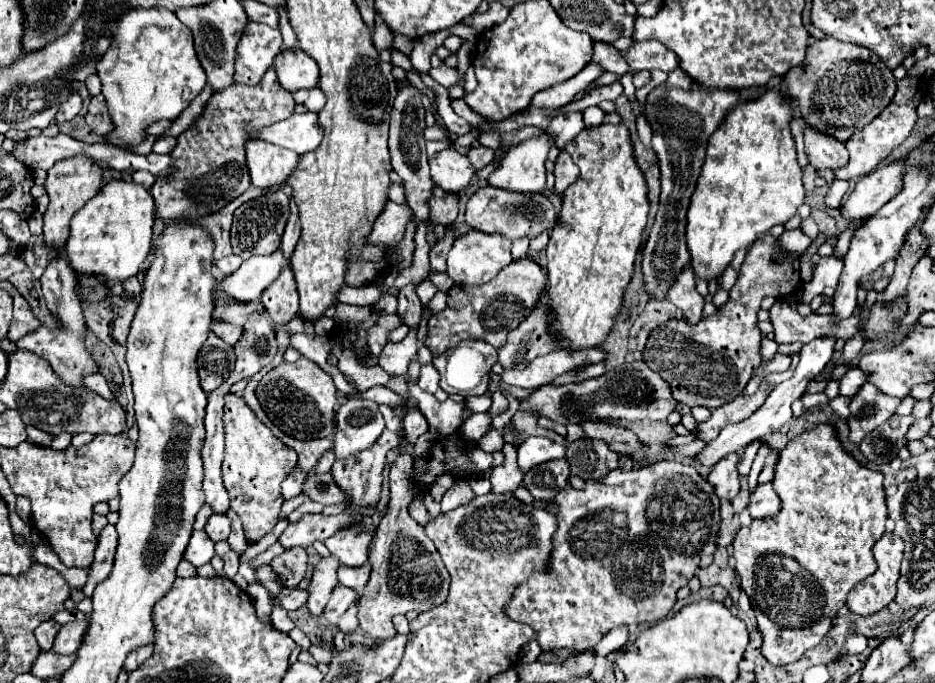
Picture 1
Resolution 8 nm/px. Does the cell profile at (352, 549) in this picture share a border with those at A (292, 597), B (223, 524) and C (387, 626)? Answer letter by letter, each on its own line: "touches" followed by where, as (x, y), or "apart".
A: apart
B: apart
C: touches (368, 548)

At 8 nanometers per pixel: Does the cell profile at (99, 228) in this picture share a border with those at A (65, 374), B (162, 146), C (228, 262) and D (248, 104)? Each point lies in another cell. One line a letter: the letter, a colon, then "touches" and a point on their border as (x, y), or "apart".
A: touches (70, 264)
B: apart
C: apart
D: touches (152, 197)

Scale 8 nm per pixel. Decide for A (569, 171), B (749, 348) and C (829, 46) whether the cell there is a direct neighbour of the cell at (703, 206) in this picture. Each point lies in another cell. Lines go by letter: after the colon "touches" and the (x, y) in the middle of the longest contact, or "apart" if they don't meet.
A: apart
B: touches (758, 239)
C: touches (786, 96)

